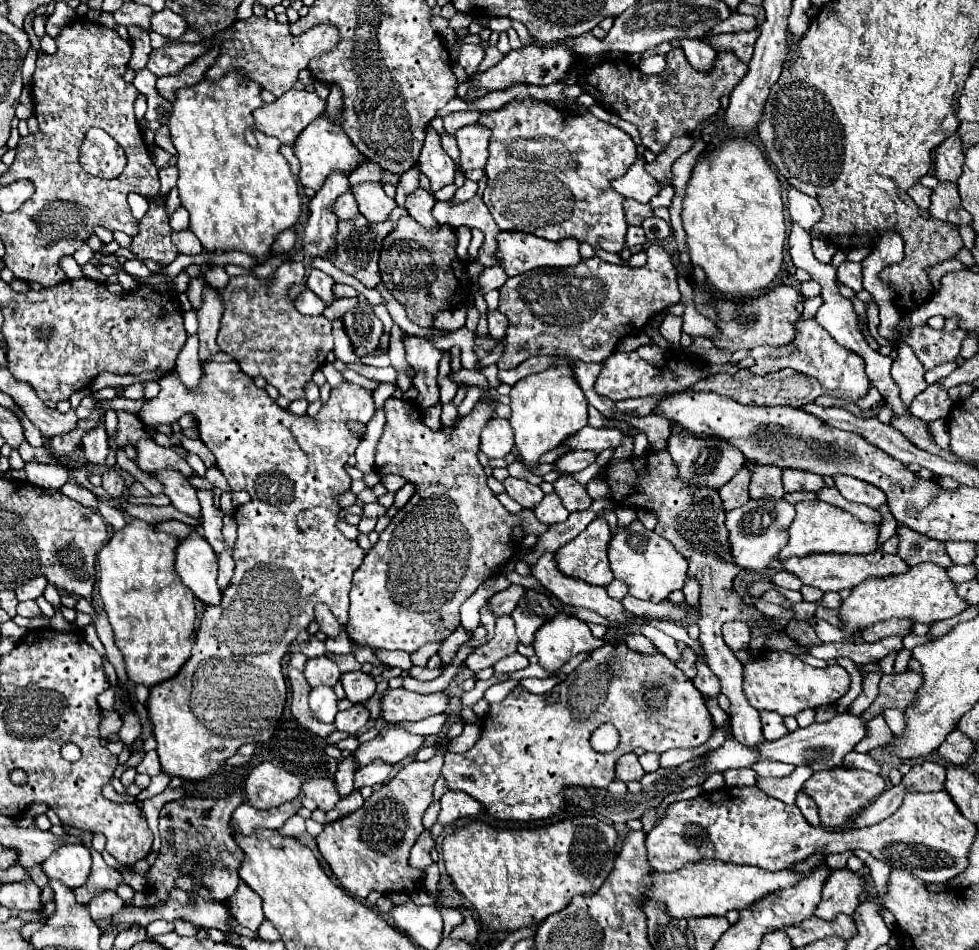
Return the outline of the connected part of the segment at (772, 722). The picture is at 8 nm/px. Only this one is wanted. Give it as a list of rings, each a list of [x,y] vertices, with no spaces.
[[[768,710],[760,712],[760,718],[762,718],[762,730],[764,730],[764,736],[766,740],[780,740],[782,736],[788,734],[788,728],[784,726],[780,714],[772,714]]]

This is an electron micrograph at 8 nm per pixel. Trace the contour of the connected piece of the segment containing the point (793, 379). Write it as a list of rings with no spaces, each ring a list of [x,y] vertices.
[[[790,368],[766,376],[752,376],[748,370],[738,370],[736,374],[716,374],[696,382],[692,390],[704,390],[704,392],[736,398],[736,402],[748,406],[798,406],[800,408],[808,402],[814,402],[818,396],[824,396],[824,388],[820,386],[820,382],[816,382],[816,378],[804,376]]]

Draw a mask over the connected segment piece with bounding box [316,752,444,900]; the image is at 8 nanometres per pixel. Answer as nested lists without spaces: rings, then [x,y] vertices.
[[[438,752],[428,762],[406,764],[380,790],[372,792],[362,808],[326,824],[322,834],[316,836],[320,854],[326,858],[340,886],[350,896],[366,900],[372,890],[380,894],[412,894],[420,890],[424,870],[412,868],[408,856],[424,830],[422,816],[432,802],[432,786],[442,770],[442,760],[444,752]]]

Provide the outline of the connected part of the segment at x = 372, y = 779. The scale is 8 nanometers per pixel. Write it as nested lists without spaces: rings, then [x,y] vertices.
[[[370,762],[368,766],[364,766],[364,768],[360,768],[356,772],[354,784],[356,784],[356,788],[382,784],[382,782],[388,780],[390,772],[392,772],[392,766],[390,764],[386,764],[386,762]]]

